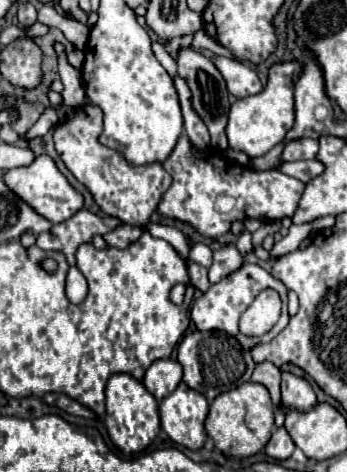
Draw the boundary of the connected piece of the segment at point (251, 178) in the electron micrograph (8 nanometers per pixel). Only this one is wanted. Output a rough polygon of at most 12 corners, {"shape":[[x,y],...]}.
{"shape":[[186,134],[162,166],[158,204],[206,238],[234,220],[292,216],[304,192],[198,150]]}

